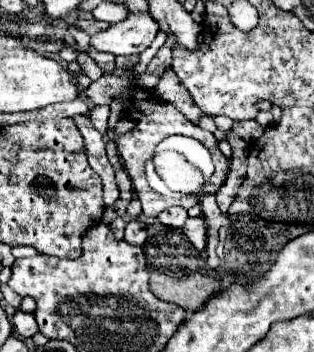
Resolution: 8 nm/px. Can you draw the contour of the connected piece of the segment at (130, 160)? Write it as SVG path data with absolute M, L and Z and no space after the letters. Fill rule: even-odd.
M132 87L128 93L124 95L118 95L116 99L122 99L126 103L126 107L138 107L138 113L134 115L134 119L138 121L136 127L132 131L128 131L126 135L122 135L116 143L118 143L118 153L124 161L124 169L126 173L130 175L132 179L132 185L134 185L134 193L136 197L140 199L142 203L142 213L146 217L158 217L164 209L172 207L172 205L184 205L186 209L190 209L192 205L200 203L200 195L184 195L184 197L170 197L166 199L164 195L158 195L156 191L150 191L150 187L146 187L146 175L145 165L146 159L152 159L154 156L154 148L163 139L166 139L166 135L198 135L198 139L202 139L202 143L206 143L206 146L210 146L210 153L214 155L214 165L216 165L216 181L222 185L226 181L226 175L228 175L228 159L222 155L222 151L218 149L218 141L216 137L210 133L210 131L202 131L200 127L196 127L194 123L190 123L182 113L178 113L178 109L170 103L162 103L162 101L150 101L150 99L140 99L140 87Z

